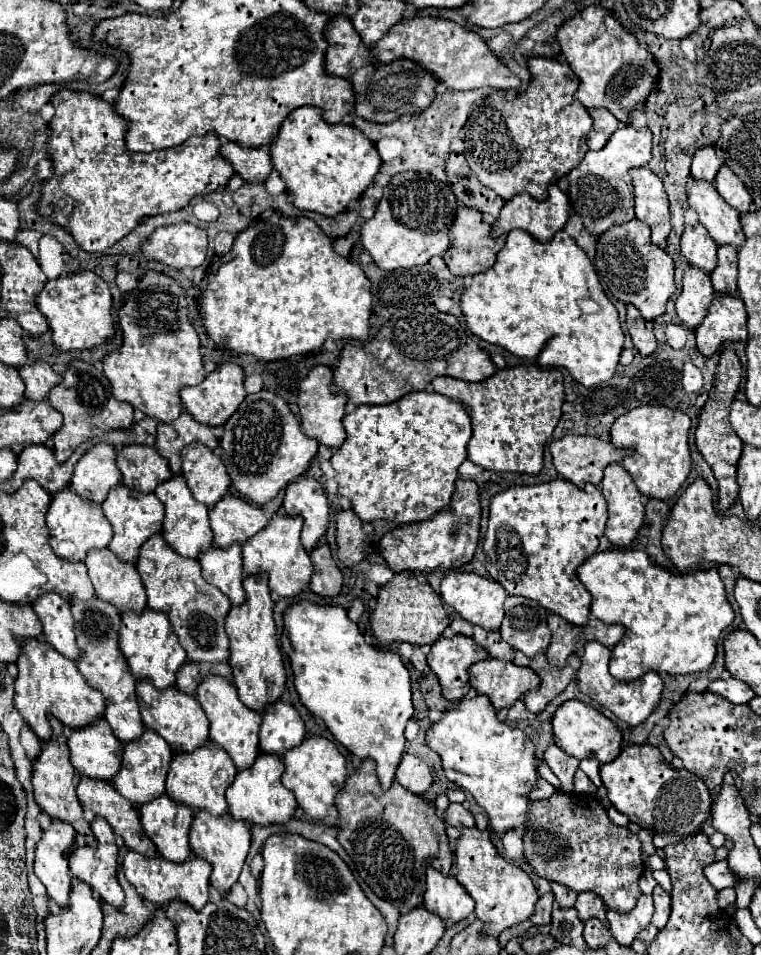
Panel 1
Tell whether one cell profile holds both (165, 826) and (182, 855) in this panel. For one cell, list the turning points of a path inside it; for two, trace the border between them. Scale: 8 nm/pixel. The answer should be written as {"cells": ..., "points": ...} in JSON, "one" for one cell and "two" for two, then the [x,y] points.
{"cells":"one","points":[[177,853]]}

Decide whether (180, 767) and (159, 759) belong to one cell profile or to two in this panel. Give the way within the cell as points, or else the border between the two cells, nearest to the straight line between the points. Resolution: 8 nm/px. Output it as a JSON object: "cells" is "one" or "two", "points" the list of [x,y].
{"cells":"two","points":[[166,793],[166,776],[174,752]]}

